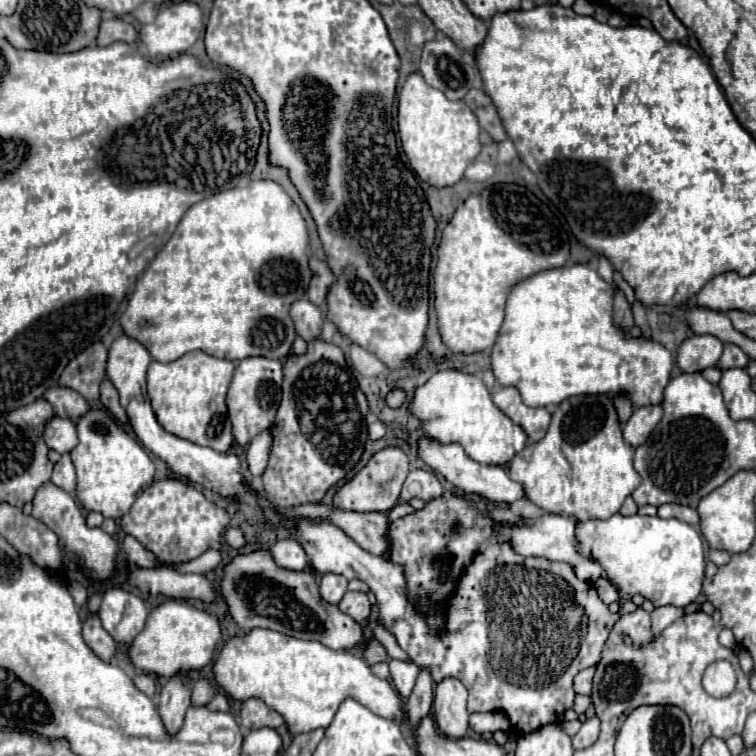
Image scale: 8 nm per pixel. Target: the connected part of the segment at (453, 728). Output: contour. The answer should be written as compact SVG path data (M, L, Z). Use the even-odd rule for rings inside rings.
M447 677L445 681L439 681L435 687L435 701L433 701L433 713L437 719L439 729L449 739L461 739L469 731L467 723L467 689L461 681L455 677Z

